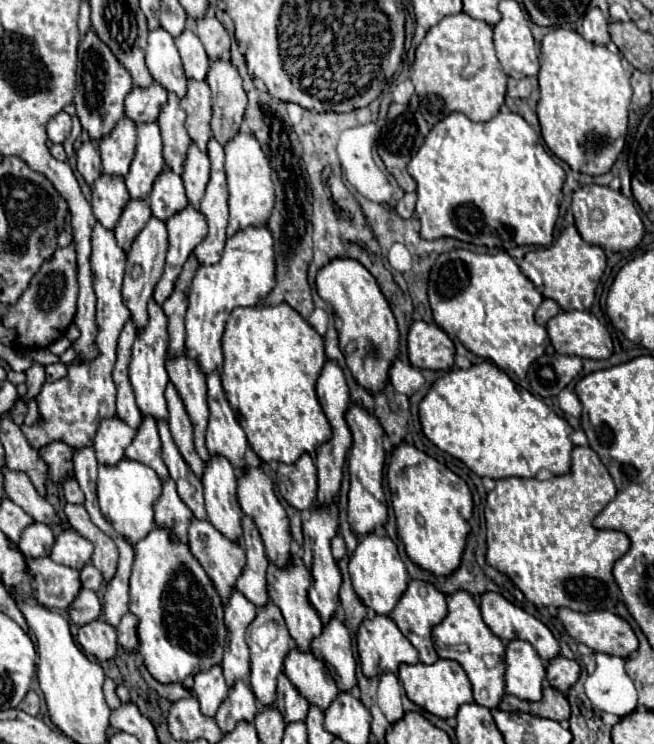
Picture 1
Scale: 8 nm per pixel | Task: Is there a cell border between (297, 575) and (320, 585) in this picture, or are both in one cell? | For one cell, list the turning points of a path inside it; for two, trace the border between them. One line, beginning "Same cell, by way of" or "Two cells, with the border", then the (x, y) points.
Two cells, with the border (302, 558), (305, 567), (311, 574), (311, 584), (307, 597), (309, 603), (319, 614), (324, 626)

